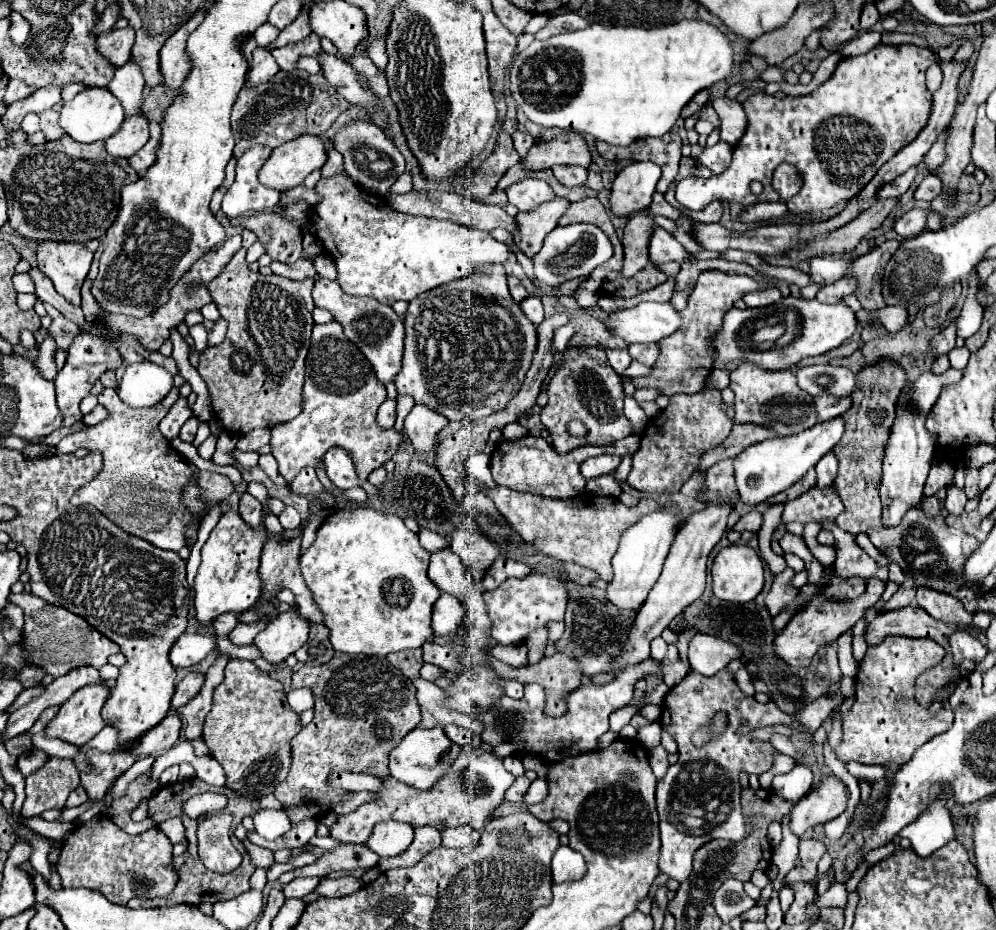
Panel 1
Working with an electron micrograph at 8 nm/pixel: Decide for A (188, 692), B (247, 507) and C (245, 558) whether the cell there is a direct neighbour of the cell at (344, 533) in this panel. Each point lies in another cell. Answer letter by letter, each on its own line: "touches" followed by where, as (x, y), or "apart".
A: apart
B: apart
C: apart

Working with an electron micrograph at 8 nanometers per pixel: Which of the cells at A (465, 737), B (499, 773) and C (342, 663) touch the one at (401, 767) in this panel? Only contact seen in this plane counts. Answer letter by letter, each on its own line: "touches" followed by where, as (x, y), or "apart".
A: touches (447, 736)
B: touches (433, 784)
C: touches (397, 744)

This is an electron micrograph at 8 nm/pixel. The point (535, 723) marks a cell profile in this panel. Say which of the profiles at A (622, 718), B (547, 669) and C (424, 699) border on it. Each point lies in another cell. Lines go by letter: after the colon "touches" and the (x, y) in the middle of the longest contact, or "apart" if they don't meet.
A: touches (612, 712)
B: touches (545, 698)
C: touches (483, 723)

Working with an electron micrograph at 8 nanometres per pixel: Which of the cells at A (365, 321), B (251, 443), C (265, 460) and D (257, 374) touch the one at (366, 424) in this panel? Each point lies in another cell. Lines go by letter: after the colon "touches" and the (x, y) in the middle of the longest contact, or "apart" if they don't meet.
A: touches (360, 350)
B: touches (270, 436)
C: touches (277, 469)
D: touches (303, 384)

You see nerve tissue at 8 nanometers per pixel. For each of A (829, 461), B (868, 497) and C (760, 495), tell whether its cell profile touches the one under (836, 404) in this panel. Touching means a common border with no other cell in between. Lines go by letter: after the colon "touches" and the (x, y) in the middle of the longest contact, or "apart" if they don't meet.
A: apart
B: touches (850, 405)
C: touches (831, 418)

